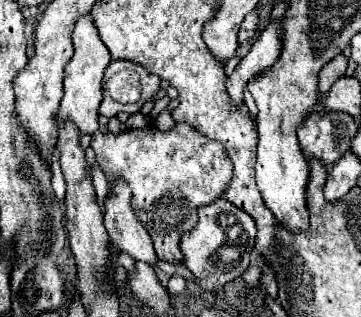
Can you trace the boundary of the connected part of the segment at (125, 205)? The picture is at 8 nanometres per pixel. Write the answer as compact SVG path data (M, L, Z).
M124 180L110 186L104 208L104 226L112 244L134 260L144 260L154 266L158 256L152 248L152 238L132 210L132 192Z

